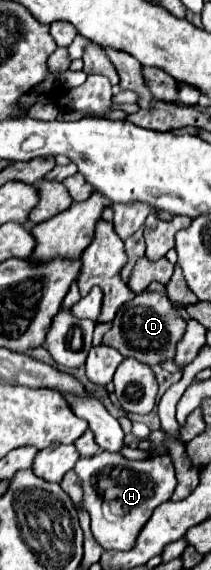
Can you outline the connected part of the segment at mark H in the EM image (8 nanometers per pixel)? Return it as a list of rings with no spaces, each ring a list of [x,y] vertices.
[[[98,452],[92,458],[80,458],[74,470],[82,480],[82,506],[90,514],[92,534],[104,550],[132,550],[154,508],[170,500],[176,488],[174,464],[168,454],[132,462],[116,452]]]

